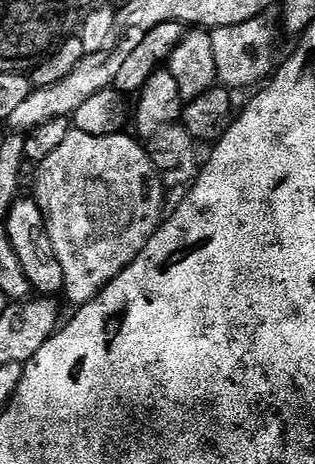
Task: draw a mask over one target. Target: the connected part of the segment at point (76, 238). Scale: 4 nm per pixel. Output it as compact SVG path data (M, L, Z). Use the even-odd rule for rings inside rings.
M71 130L47 159L37 164L32 195L42 211L60 269L64 269L62 291L74 305L91 303L142 252L144 245L148 245L164 215L162 177L152 165L145 146L138 144L133 134L126 134L93 135Z

